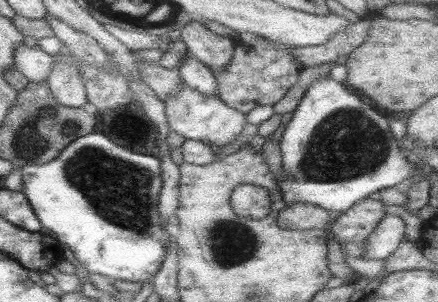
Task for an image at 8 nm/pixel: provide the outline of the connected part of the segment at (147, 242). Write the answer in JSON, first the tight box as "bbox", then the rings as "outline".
{"bbox":[21,134,171,282],"outline":[[[87,134],[66,146],[54,160],[21,168],[22,193],[28,198],[42,226],[55,232],[89,273],[106,276],[113,282],[152,280],[168,253],[171,231],[164,229],[157,205],[162,189],[161,162],[155,156],[129,152],[113,144],[105,134]]]}

